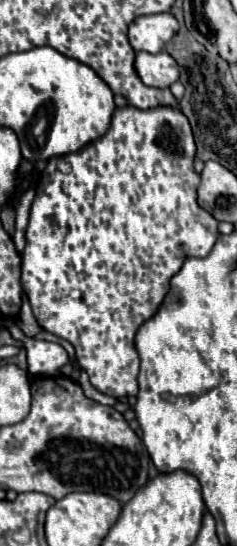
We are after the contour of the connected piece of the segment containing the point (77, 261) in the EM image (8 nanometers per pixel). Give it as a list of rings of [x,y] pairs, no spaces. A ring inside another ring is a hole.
[[[133,105],[115,107],[115,113],[111,115],[111,125],[109,125],[109,129],[107,129],[107,133],[105,133],[103,137],[99,137],[99,139],[87,143],[83,149],[79,149],[79,151],[75,151],[75,153],[69,153],[69,155],[65,155],[65,157],[59,157],[59,159],[57,159],[57,157],[49,159],[45,171],[43,171],[43,173],[39,175],[39,179],[37,179],[35,199],[33,199],[33,205],[31,205],[31,219],[29,219],[27,235],[25,235],[25,237],[27,237],[27,245],[25,245],[25,249],[23,249],[23,273],[21,273],[21,285],[23,285],[23,291],[25,291],[25,295],[27,295],[29,303],[31,303],[31,309],[33,309],[33,313],[35,313],[35,319],[39,321],[39,325],[41,325],[43,329],[55,333],[59,339],[69,341],[69,343],[75,347],[77,361],[79,361],[79,365],[87,371],[87,375],[89,375],[89,379],[91,379],[91,385],[93,385],[97,391],[101,391],[101,393],[105,393],[105,395],[111,395],[111,397],[117,397],[117,399],[121,399],[121,397],[135,397],[135,395],[137,395],[137,375],[139,375],[139,355],[137,355],[137,351],[135,351],[135,341],[133,341],[133,339],[135,339],[135,333],[137,333],[139,325],[143,325],[143,321],[147,321],[149,317],[153,317],[153,313],[161,307],[161,303],[163,303],[163,299],[165,299],[165,295],[167,295],[167,291],[169,291],[169,279],[181,269],[183,259],[185,259],[185,257],[205,257],[205,255],[209,255],[209,251],[213,249],[213,245],[215,245],[215,241],[217,241],[217,237],[219,237],[215,217],[211,217],[211,215],[209,215],[205,209],[201,209],[199,203],[197,203],[199,175],[197,175],[195,169],[193,169],[193,161],[195,161],[195,141],[193,141],[191,125],[189,125],[189,121],[187,121],[187,117],[183,115],[181,109],[171,109],[169,105],[159,105],[159,107],[155,107],[155,109],[135,109]],[[59,159],[65,159],[65,161],[71,163],[71,173],[61,173],[61,171],[57,171]]]

